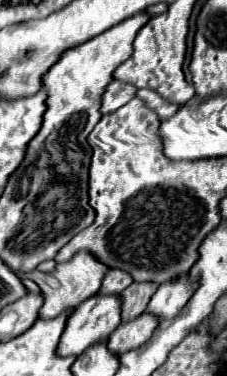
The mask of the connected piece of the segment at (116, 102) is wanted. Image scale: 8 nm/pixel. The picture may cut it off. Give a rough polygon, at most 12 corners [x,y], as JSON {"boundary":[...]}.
{"boundary":[[113,80],[102,97],[109,114],[135,98],[137,88]]}

